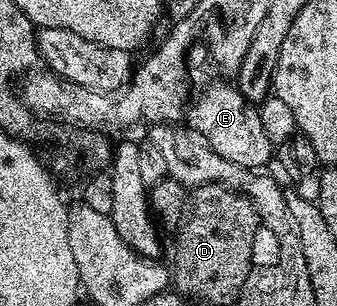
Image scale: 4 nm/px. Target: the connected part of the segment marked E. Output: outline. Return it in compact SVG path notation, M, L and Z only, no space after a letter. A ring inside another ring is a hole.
M219 81L212 87L207 87L190 104L189 119L190 126L199 132L207 140L209 146L217 153L237 165L252 169L263 169L267 162L272 162L273 145L269 137L265 137L265 128L261 126L261 117L256 104L246 99L238 86L229 84L227 81ZM195 103L195 104L194 104Z

